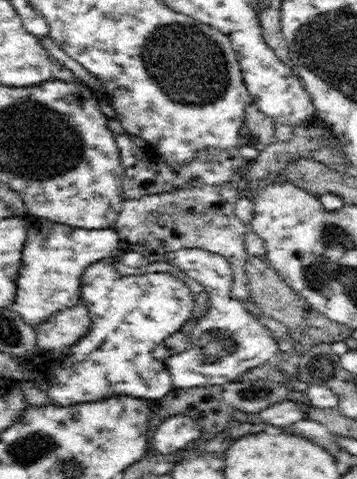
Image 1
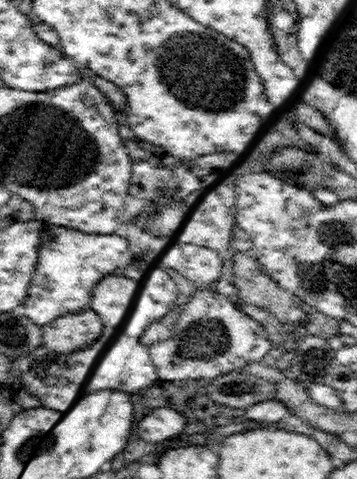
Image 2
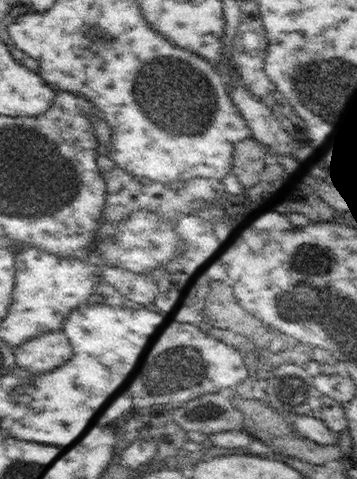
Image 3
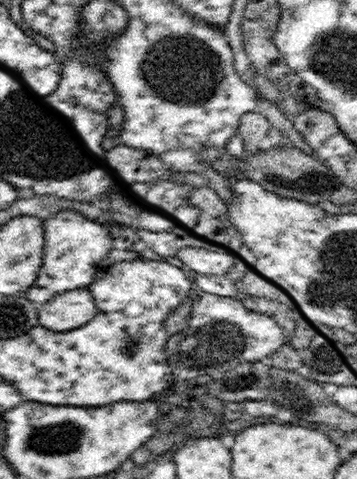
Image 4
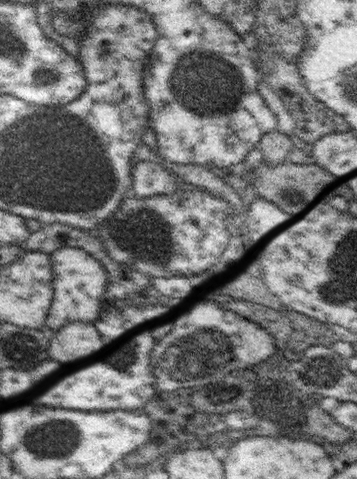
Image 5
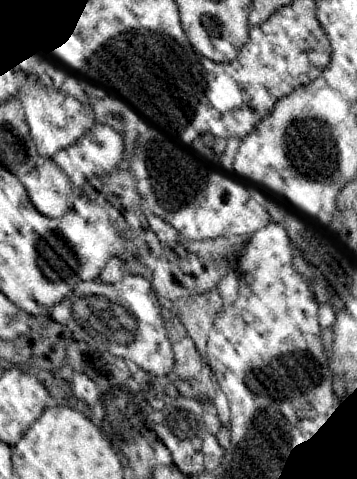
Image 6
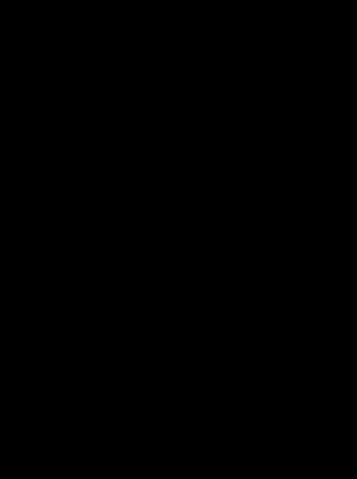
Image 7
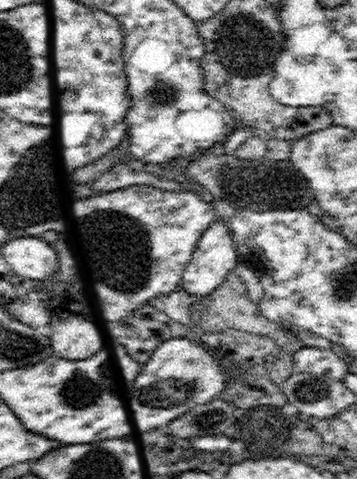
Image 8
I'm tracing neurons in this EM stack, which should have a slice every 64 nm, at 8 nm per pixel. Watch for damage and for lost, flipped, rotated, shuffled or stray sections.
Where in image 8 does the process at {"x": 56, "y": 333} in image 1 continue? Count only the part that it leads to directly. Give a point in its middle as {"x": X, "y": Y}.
{"x": 74, "y": 338}

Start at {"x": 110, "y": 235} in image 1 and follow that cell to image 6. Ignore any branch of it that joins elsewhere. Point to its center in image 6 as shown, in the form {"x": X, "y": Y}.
{"x": 100, "y": 151}

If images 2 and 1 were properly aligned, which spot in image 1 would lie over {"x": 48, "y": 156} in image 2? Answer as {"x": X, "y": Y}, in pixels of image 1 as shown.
{"x": 39, "y": 150}

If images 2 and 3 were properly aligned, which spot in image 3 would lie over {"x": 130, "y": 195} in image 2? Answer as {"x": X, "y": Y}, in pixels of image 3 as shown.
{"x": 108, "y": 224}

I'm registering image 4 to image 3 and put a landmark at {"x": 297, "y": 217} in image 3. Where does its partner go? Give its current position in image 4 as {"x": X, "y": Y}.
{"x": 328, "y": 207}

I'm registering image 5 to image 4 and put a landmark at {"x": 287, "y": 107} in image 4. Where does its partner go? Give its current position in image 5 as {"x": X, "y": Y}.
{"x": 308, "y": 129}

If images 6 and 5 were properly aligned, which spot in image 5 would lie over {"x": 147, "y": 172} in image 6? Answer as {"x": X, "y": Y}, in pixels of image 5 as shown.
{"x": 124, "y": 257}

